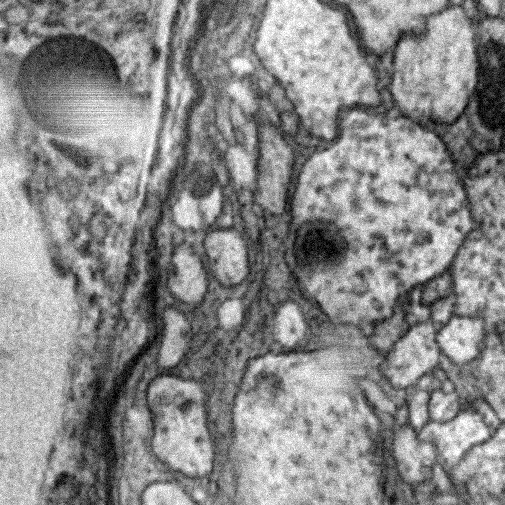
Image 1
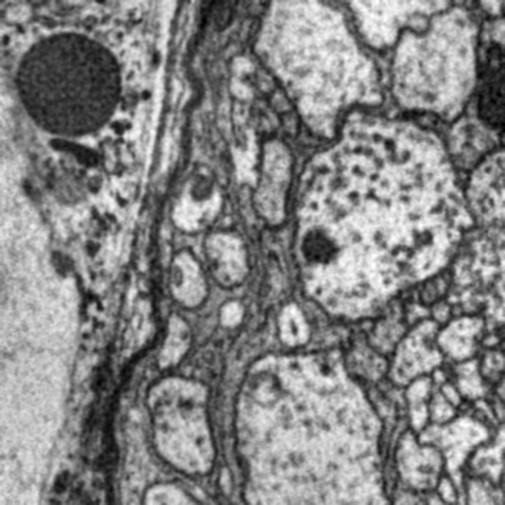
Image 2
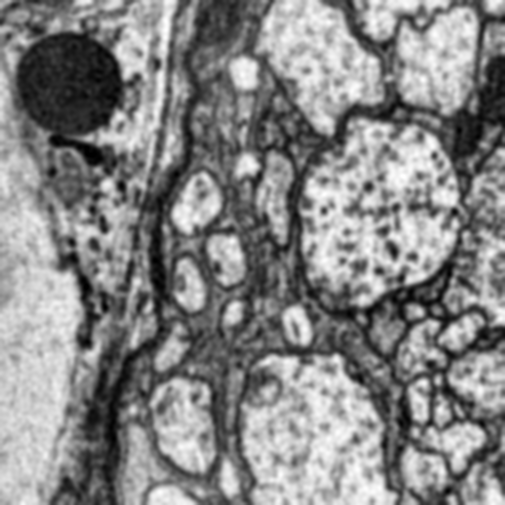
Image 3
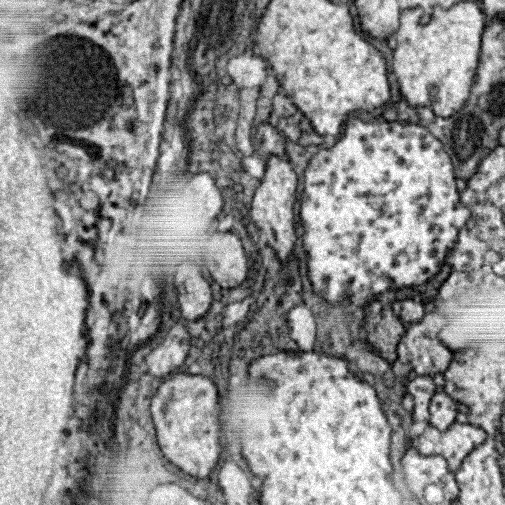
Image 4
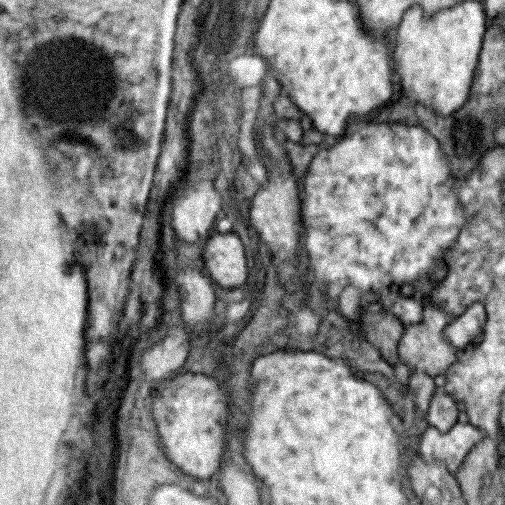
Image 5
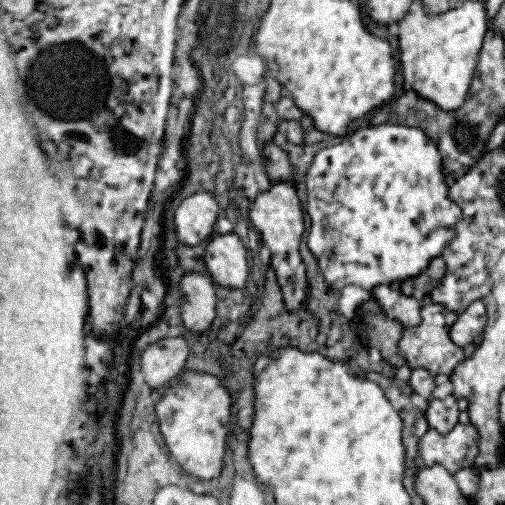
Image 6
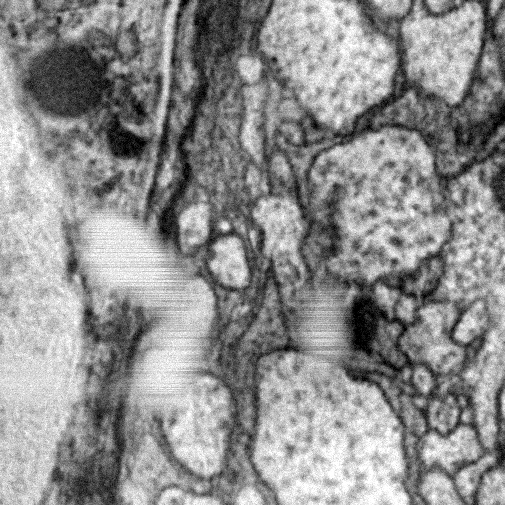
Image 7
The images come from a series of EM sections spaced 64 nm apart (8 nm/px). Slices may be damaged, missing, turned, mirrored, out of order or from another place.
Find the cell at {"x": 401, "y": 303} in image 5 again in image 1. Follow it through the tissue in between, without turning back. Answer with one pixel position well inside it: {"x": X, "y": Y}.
{"x": 416, "y": 314}

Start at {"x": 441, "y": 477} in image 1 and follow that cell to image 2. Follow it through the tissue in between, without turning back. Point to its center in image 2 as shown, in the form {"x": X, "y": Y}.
{"x": 446, "y": 489}

